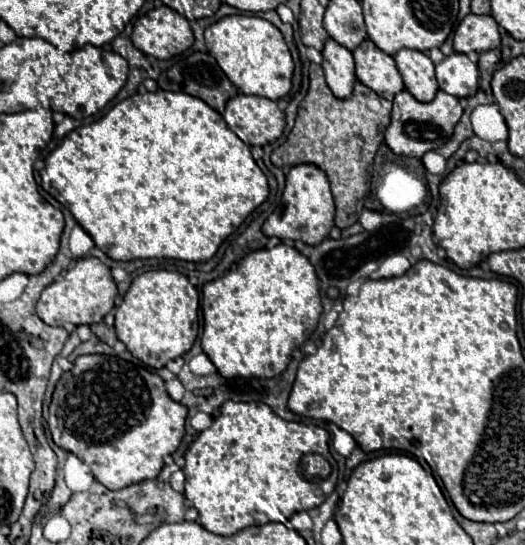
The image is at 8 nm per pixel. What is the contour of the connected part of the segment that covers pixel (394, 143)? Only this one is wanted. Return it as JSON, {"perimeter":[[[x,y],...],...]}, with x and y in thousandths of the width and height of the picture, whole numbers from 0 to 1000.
{"perimeter":[[[768,165],[749,183],[745,228],[733,239],[733,264],[760,286],[806,290],[810,279],[836,275],[863,250],[863,231],[870,231],[878,209],[882,209],[882,198],[874,183],[859,172],[848,172],[836,165],[829,183],[813,191],[813,187],[790,183],[775,165]]]}

